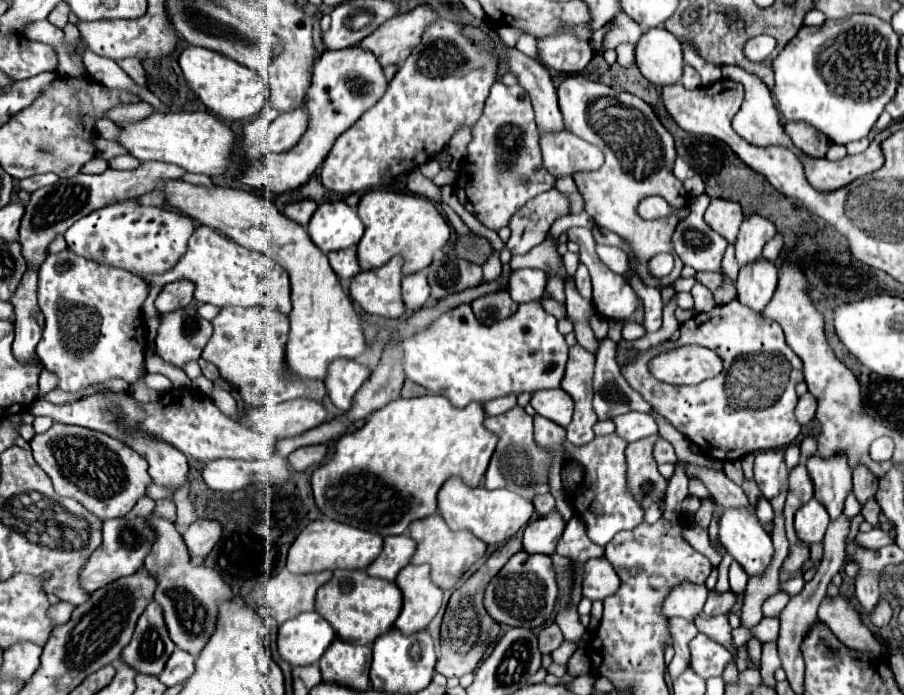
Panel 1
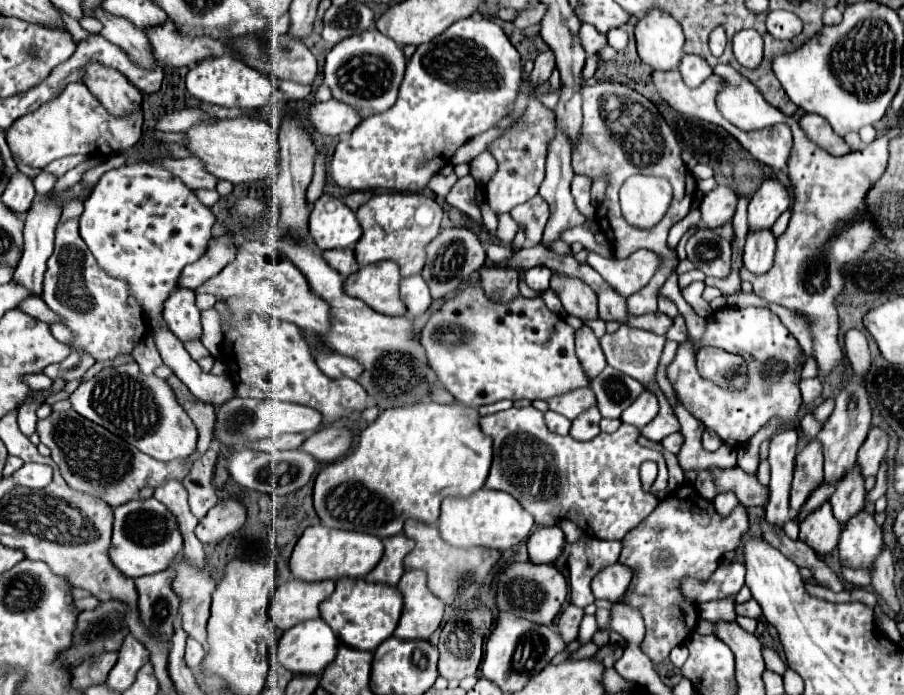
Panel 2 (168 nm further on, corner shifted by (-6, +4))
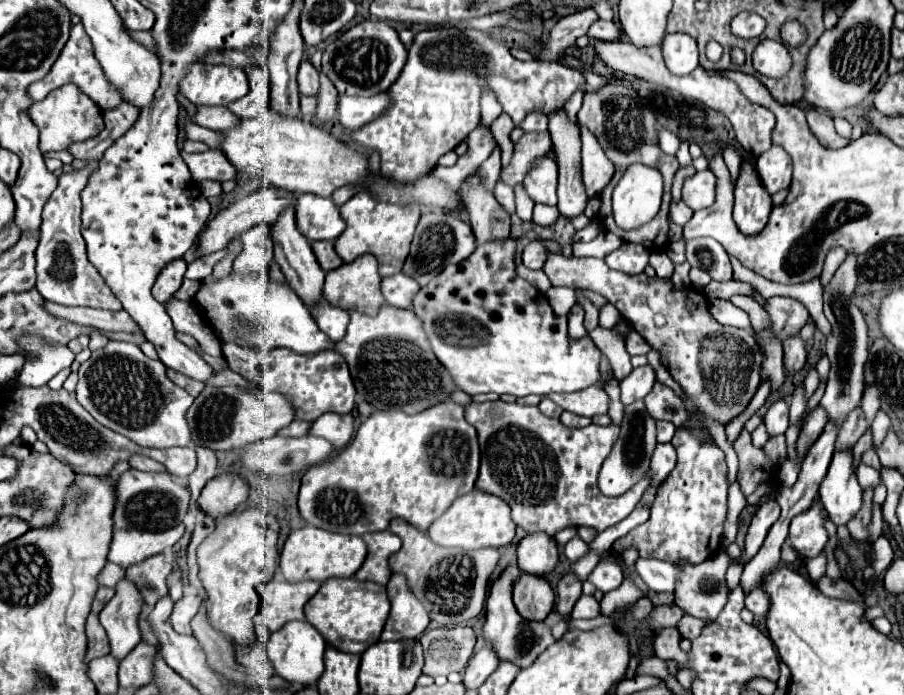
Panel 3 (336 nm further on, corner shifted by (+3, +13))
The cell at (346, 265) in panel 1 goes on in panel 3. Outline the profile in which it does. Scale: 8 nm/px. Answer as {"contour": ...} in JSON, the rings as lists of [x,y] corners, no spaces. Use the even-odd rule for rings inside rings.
{"contour":[[[331,240],[311,242],[311,248],[313,248],[313,252],[315,252],[315,256],[317,256],[317,260],[319,260],[319,264],[321,264],[321,268],[323,268],[325,272],[335,270],[335,268],[339,268],[339,266],[343,264],[343,260],[337,256],[335,244],[333,244]]]}

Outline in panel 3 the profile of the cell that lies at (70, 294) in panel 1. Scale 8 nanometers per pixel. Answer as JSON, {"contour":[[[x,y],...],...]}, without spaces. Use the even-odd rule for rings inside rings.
{"contour":[[[89,160],[89,164],[73,174],[61,174],[59,186],[51,194],[49,202],[43,208],[43,224],[41,224],[41,240],[35,252],[37,258],[37,292],[49,300],[63,306],[87,306],[87,308],[103,308],[103,310],[121,310],[121,302],[115,298],[115,294],[107,288],[105,280],[99,276],[97,268],[87,260],[85,240],[79,232],[81,226],[81,190],[87,184],[89,174],[97,168],[95,160]]]}

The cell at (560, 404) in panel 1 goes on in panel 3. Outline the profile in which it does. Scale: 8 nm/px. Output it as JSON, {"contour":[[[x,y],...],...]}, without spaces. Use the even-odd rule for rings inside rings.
{"contour":[[[591,386],[579,392],[569,392],[569,394],[551,394],[551,398],[557,406],[563,410],[569,410],[579,416],[597,416],[597,414],[607,414],[609,412],[609,396],[603,388]]]}

